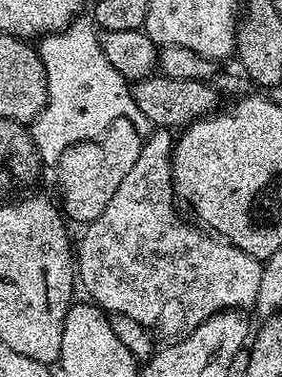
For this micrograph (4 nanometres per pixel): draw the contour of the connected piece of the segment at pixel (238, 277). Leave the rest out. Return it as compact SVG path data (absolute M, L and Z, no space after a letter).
M158 128L144 138L141 150L139 151L139 159L135 159L135 167L131 167L131 171L123 178L123 183L119 183L115 195L111 195L111 203L107 203L107 207L103 207L103 215L99 215L99 219L90 221L84 226L85 234L82 235L81 242L76 242L75 245L75 269L79 274L80 284L82 281L85 284L86 291L90 293L88 296L96 304L100 305L106 314L118 313L119 315L128 315L130 319L135 319L135 323L143 323L143 327L147 327L154 334L160 335L162 333L163 336L169 337L165 339L180 339L184 337L186 333L195 331L195 327L199 327L199 323L211 319L211 315L216 313L226 313L228 309L236 309L238 311L252 310L257 303L259 279L261 278L261 270L263 268L262 262L256 257L247 255L247 251L235 247L225 238L218 237L212 232L198 227L196 224L193 224L194 226L188 225L177 214L177 209L173 206L173 201L175 202L175 194L173 192L174 144L174 134L168 129Z

